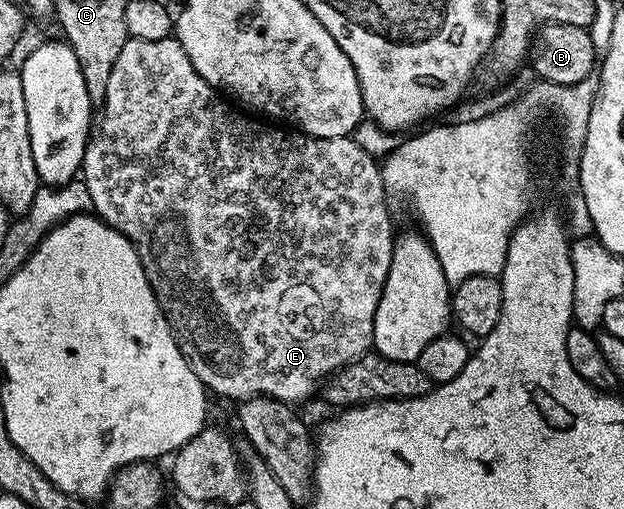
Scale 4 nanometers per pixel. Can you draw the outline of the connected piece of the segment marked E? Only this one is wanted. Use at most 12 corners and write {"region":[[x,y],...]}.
{"region":[[128,38],[81,167],[212,395],[372,349],[376,159]]}

